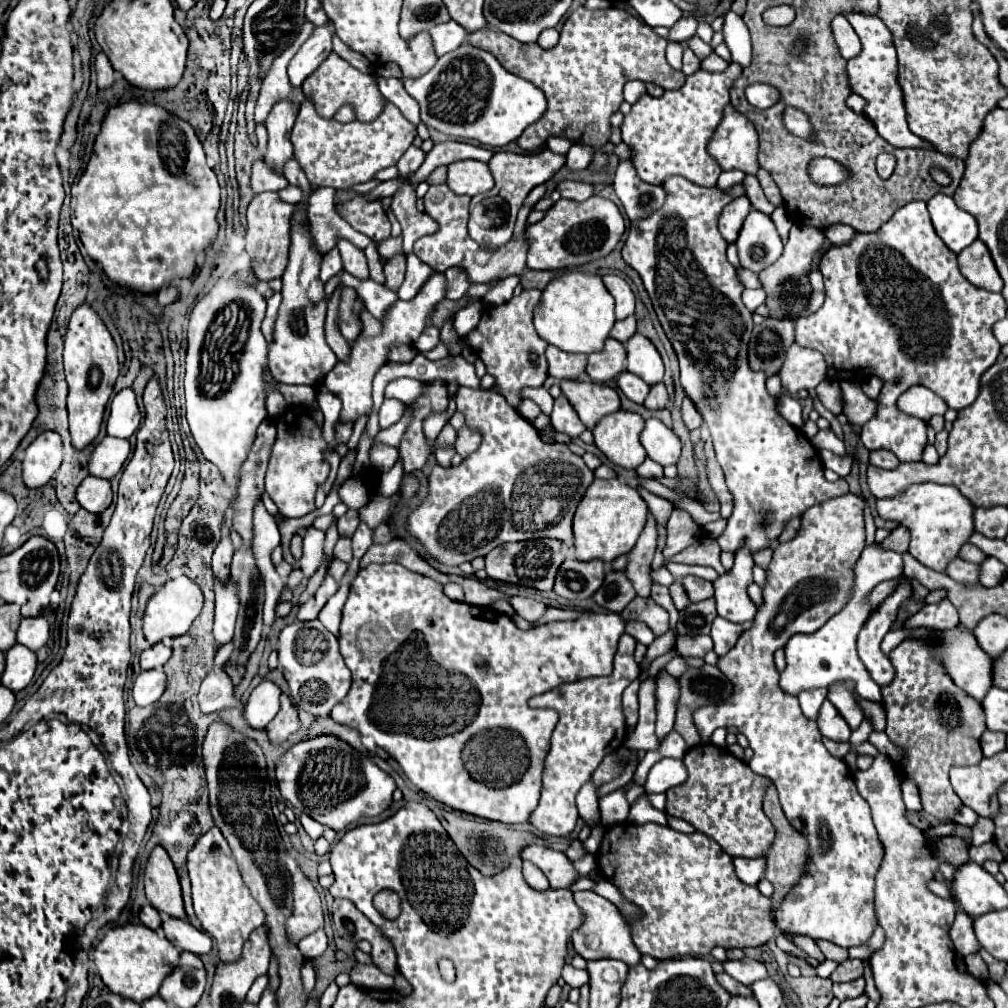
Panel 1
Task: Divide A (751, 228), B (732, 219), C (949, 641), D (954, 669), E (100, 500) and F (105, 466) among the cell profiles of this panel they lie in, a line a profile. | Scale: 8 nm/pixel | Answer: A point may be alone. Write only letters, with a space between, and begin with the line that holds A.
A
B
C D
E
F

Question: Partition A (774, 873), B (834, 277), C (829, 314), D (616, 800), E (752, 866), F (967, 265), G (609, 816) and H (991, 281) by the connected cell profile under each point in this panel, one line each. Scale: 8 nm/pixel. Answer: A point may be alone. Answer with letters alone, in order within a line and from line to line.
A
B C
D G
E
F H

